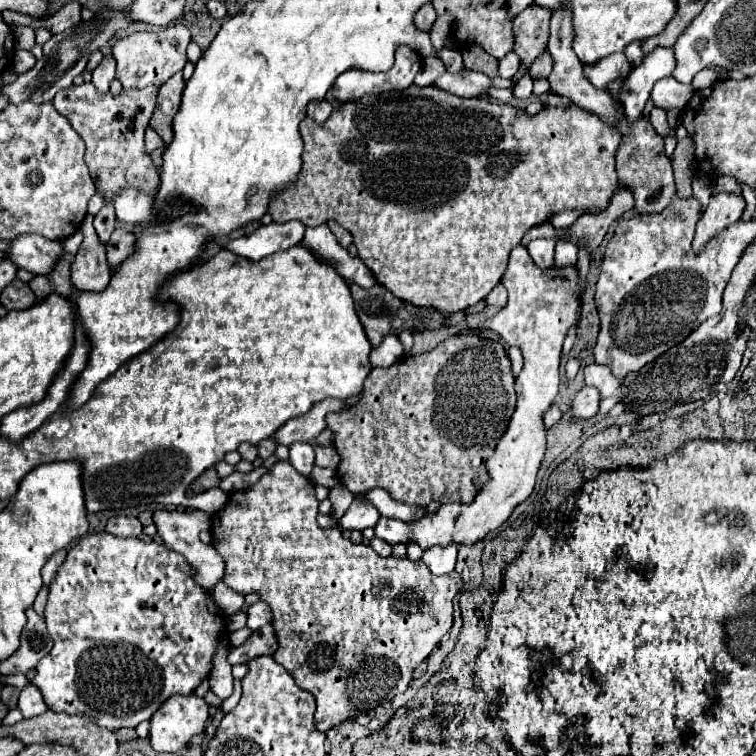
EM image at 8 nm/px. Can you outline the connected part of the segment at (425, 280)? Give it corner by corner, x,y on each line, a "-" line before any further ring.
411,85
403,91
365,95
357,101
341,103
337,109
333,109
331,117
321,125
315,123
311,117
305,117
299,129
305,143
303,155
301,155
303,167
297,175
297,181
269,203
269,213
273,221
285,223
285,221
297,219
305,227
317,227
331,219
337,221
341,227
345,227
351,233
361,261
373,271
375,279
383,287
395,293
395,297
399,297
401,301
409,301
417,307
433,307
441,311
443,315
465,311
467,307
485,299
487,293
501,281
509,263
511,249
515,249
521,243
523,235
531,227
551,219
555,213
561,213
565,209
607,207
617,185
615,151
621,139
619,129
611,123
607,125
607,121
603,121
599,115
587,109
581,109
575,103
571,103
569,107
545,107
537,115
529,115
525,109
519,109
513,105
491,103
481,97
463,99
431,85
429,87

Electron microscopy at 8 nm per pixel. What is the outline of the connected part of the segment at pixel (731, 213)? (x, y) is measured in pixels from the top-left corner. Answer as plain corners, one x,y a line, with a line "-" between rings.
737,193
711,195
707,209
697,223
693,249
703,249
703,243
707,243
715,233
719,233
719,229
725,229
727,225
739,221
745,211
745,205
745,199

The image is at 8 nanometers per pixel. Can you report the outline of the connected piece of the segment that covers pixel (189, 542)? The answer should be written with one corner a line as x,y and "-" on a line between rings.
155,511
153,515
153,521
155,521
155,527
157,527
157,533
163,537
165,545
171,549
171,551
177,551
181,553
183,557
187,557
187,561
191,561
191,565
195,565
195,571
197,571
197,581
199,585
211,589
215,583
219,583
223,579
223,573
225,573
225,561
223,557
215,551
213,545
207,545
199,539
199,533
207,527
211,527
211,519
205,511

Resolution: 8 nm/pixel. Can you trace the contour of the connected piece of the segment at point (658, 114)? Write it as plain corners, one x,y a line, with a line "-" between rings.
655,107
655,109
651,111
649,119
651,119
653,129
659,133
659,137
663,137
663,139
665,139
665,137
675,137
675,129
667,123
667,113
665,113
663,109

